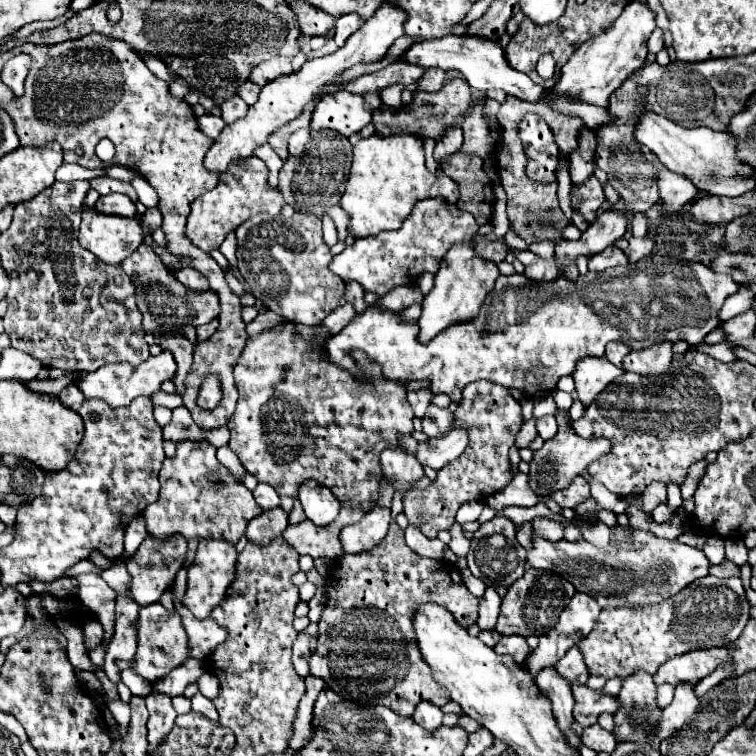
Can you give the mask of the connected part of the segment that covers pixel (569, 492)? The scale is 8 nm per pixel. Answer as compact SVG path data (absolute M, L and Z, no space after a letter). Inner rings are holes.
M581 476L573 478L573 482L565 490L557 490L551 494L551 500L555 504L559 504L561 508L575 508L581 502L585 502L587 498L591 498L589 496L589 484Z

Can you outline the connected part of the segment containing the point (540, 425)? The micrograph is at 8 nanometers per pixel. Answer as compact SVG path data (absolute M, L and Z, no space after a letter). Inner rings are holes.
M543 416L535 424L537 424L537 434L543 440L551 440L557 434L557 420L555 420L555 416Z

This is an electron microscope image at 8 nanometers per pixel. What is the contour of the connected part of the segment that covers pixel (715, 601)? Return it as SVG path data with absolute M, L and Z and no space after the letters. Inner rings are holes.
M705 576L691 582L673 598L653 606L601 610L595 628L577 646L593 676L627 678L637 668L653 674L663 662L677 654L715 648L729 640L737 640L751 618L749 610L751 604L747 602L741 578L733 576L729 580L719 580L715 576Z

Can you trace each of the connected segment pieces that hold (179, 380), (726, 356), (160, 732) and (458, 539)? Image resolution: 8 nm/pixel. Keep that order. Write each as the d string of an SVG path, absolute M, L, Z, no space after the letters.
M171 336L171 338L165 338L161 344L161 348L167 348L173 356L175 356L175 362L177 362L177 376L175 376L175 386L177 386L177 392L185 392L185 386L183 386L183 380L185 380L185 374L189 372L191 364L193 364L193 344L183 338L183 336Z
M729 340L721 342L721 344L715 344L715 346L709 346L709 344L699 344L697 346L697 350L705 352L705 354L709 354L709 356L721 360L721 362L733 362L733 360L737 360L735 348L737 348L737 344L729 342Z
M149 694L145 700L147 700L147 710L149 710L149 722L147 722L149 752L153 752L153 748L157 748L157 744L161 744L161 740L173 728L177 712L171 706L171 696L167 694Z
M455 522L455 524L449 528L449 532L451 532L451 542L449 542L449 548L451 548L455 554L465 556L465 554L467 554L467 550L469 550L469 540L463 536L461 524L457 524L457 522Z

